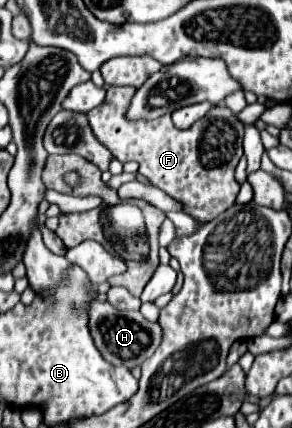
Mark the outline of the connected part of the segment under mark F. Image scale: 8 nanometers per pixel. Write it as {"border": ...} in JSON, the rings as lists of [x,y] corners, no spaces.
{"border":[[[110,86],[107,89],[105,103],[87,113],[93,135],[121,163],[137,161],[139,173],[147,177],[155,187],[181,201],[185,205],[185,213],[203,223],[215,219],[235,203],[235,197],[239,193],[239,183],[235,181],[233,171],[243,157],[241,143],[245,125],[227,105],[213,107],[189,129],[177,129],[171,121],[171,115],[161,115],[157,119],[129,119],[127,109],[135,91],[137,89],[132,86]]]}

